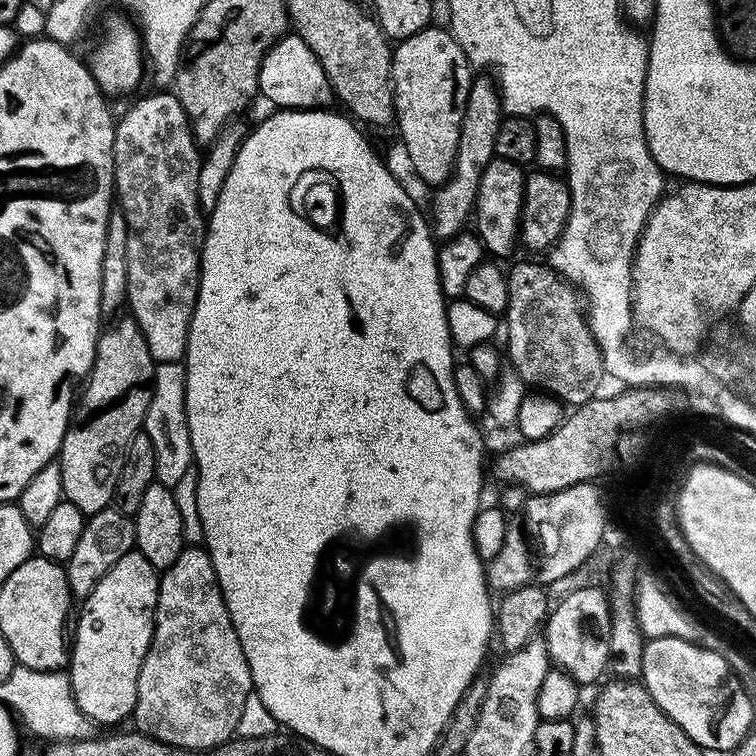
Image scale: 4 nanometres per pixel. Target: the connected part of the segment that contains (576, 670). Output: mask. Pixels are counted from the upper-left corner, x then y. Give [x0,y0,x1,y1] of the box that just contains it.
[542,588,612,686]

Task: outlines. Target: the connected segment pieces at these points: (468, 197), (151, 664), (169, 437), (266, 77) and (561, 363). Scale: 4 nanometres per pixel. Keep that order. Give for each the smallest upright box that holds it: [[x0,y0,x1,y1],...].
[[430,75,502,241],[135,546,253,748],[143,363,194,490],[258,34,334,110],[506,258,606,406]]

